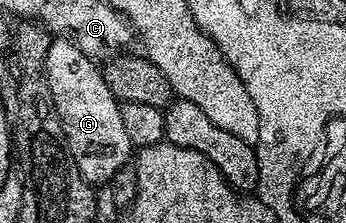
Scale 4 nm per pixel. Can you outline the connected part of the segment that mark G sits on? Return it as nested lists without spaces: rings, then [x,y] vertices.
[[[56,37],[53,38],[50,49],[46,53],[46,77],[64,136],[68,142],[68,148],[82,177],[93,185],[107,184],[115,177],[120,167],[129,166],[134,155],[134,148],[126,133],[126,125],[122,125],[120,103],[114,97],[114,93],[110,93],[110,85],[106,85],[103,70],[98,66],[97,60],[82,53],[82,49],[78,49],[78,45],[74,45],[68,39]]]

